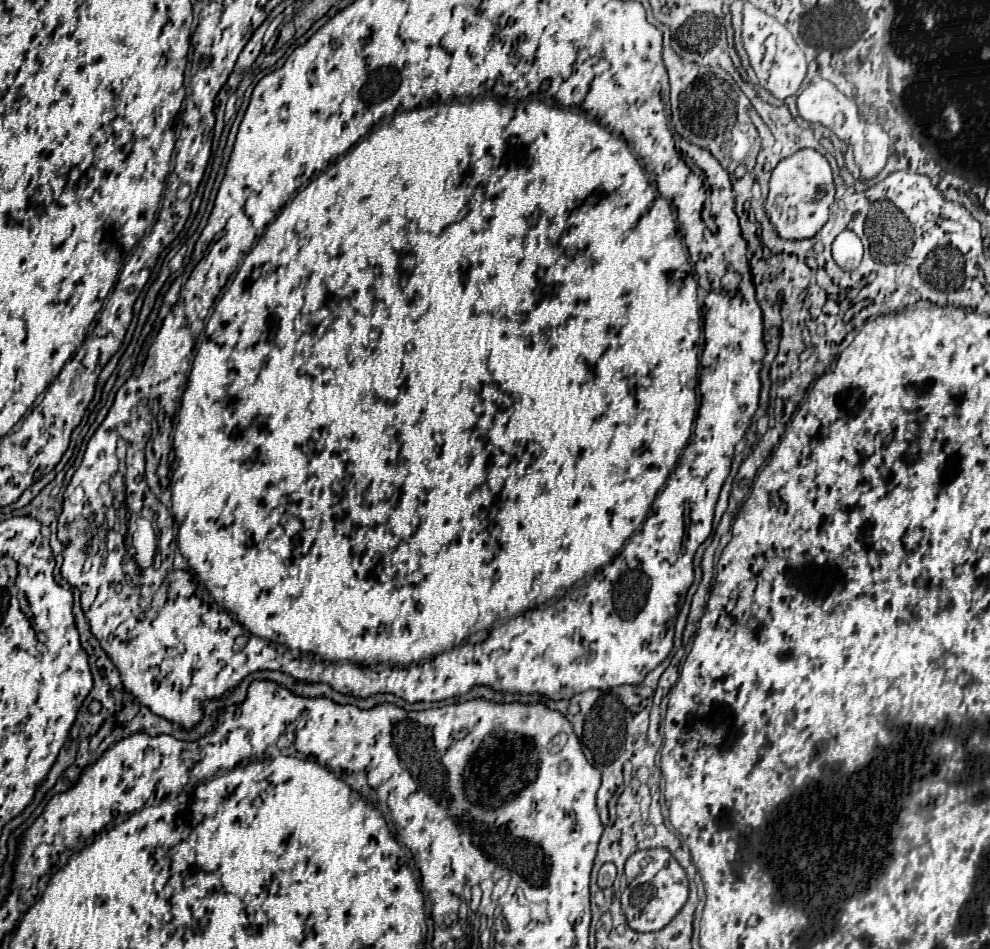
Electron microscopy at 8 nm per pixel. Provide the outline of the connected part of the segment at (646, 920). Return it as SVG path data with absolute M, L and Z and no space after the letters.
M649 848L637 850L625 862L627 888L621 894L621 908L625 912L629 928L637 932L655 932L667 926L673 916L683 908L689 896L689 884L685 870L665 848Z

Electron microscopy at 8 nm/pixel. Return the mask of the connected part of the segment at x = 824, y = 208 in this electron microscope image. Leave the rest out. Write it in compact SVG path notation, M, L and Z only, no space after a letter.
M803 148L793 156L781 160L769 180L769 194L765 200L765 212L775 232L785 240L803 240L815 236L829 218L829 208L835 196L835 184L829 162L825 156L811 148Z

